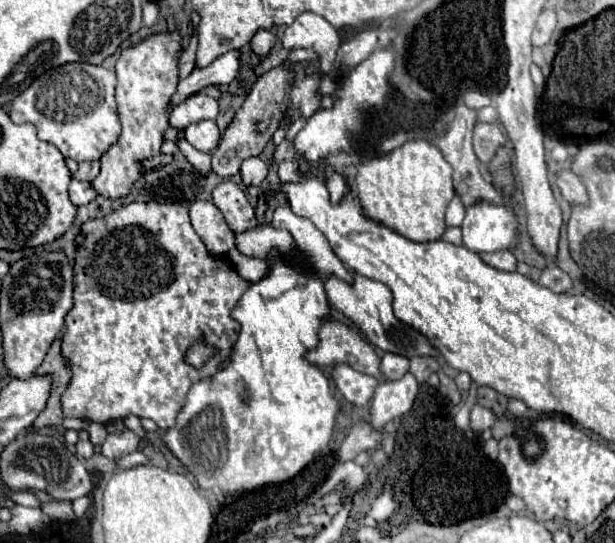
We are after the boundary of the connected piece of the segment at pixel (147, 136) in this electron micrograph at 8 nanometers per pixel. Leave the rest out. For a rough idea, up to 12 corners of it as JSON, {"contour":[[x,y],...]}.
{"contour":[[180,34],[116,62],[118,142],[92,182],[122,198],[160,152],[178,86]]}

